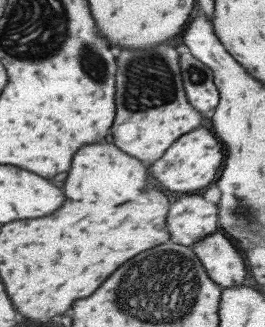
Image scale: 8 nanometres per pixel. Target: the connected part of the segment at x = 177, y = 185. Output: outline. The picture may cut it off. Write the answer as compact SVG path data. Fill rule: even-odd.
M197 127L195 131L175 139L173 145L169 145L161 157L150 163L148 167L153 179L161 183L159 187L175 193L197 193L199 189L203 187L206 189L213 184L221 159L223 159L223 149L217 137L203 127Z

